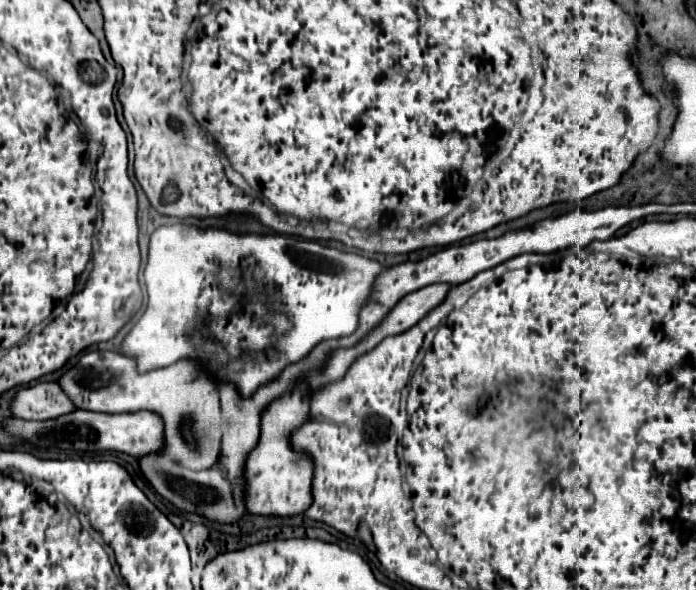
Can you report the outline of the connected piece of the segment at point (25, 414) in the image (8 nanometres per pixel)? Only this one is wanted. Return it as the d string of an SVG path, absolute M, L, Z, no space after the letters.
M39 382L35 386L21 388L9 408L15 418L23 420L47 420L75 410L57 382Z

